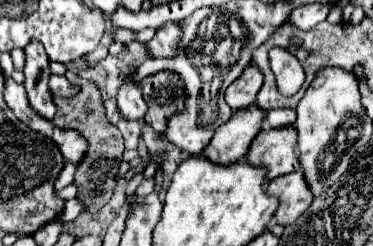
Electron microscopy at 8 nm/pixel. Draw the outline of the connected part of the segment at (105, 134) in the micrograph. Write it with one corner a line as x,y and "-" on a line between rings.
67,71
67,79
79,85
79,93
69,97
69,99
61,99
61,97
53,99
55,105
57,105
57,113
55,113
53,123
57,123
57,127
79,129
85,135
85,139
89,139
89,151
77,167
75,183
79,185
77,197
85,203
85,209
91,211
91,213
97,213
109,201
109,197
115,189
115,175
117,175
117,167
121,163
121,153
123,153
123,135
105,117
105,107
103,107
99,87
93,81
81,79
79,75
75,75
71,71

